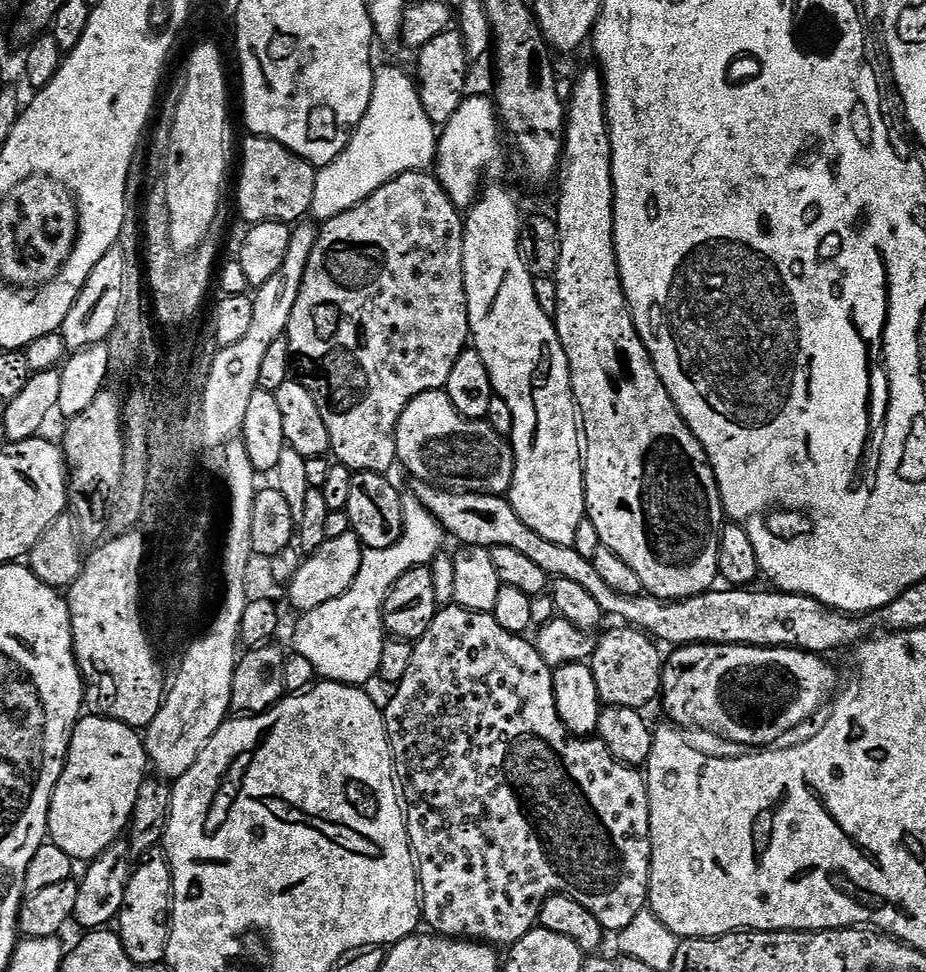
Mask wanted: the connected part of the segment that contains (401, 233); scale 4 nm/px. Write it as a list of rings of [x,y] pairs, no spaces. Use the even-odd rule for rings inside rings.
[[[427,171],[407,172],[379,188],[370,198],[366,198],[358,206],[338,214],[333,220],[323,221],[319,229],[316,245],[310,254],[310,262],[306,266],[306,274],[302,278],[302,290],[298,290],[298,302],[294,302],[294,314],[290,314],[287,338],[288,349],[294,357],[294,368],[301,384],[314,394],[314,402],[318,402],[318,410],[322,410],[322,422],[326,422],[326,430],[330,430],[330,452],[339,463],[357,472],[391,473],[396,459],[396,427],[402,410],[406,410],[408,401],[418,394],[440,390],[447,385],[450,370],[454,370],[454,362],[463,354],[470,344],[468,330],[468,303],[464,289],[464,221],[461,209],[457,208],[446,190]]]

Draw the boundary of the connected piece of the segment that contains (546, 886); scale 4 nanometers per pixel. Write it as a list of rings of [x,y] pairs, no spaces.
[[[444,606],[437,611],[436,617],[432,620],[432,624],[424,631],[424,635],[415,641],[413,657],[410,658],[409,669],[406,670],[405,676],[395,685],[396,693],[392,696],[392,701],[387,705],[383,705],[384,725],[388,731],[388,741],[392,743],[392,762],[394,765],[394,775],[398,781],[399,791],[402,793],[402,803],[406,809],[406,820],[411,828],[410,843],[412,846],[412,854],[418,865],[418,879],[420,881],[420,911],[422,920],[425,925],[429,924],[433,933],[441,936],[450,936],[453,938],[471,938],[477,942],[487,942],[493,946],[511,946],[517,940],[527,934],[531,928],[537,927],[540,918],[540,906],[545,899],[553,894],[561,896],[569,896],[571,900],[576,900],[582,906],[586,906],[586,910],[590,910],[590,914],[594,914],[594,918],[598,918],[598,922],[603,926],[605,933],[618,934],[623,928],[628,926],[630,922],[638,916],[640,912],[645,911],[648,904],[648,879],[652,873],[652,839],[650,838],[650,798],[648,797],[648,782],[645,773],[639,767],[624,764],[612,755],[612,751],[601,742],[598,738],[581,738],[570,735],[567,726],[562,722],[562,718],[556,709],[554,702],[554,686],[552,685],[553,669],[542,658],[542,654],[538,654],[535,643],[531,639],[525,638],[523,635],[506,630],[502,626],[498,626],[496,617],[491,612],[475,612],[469,608],[459,606]]]

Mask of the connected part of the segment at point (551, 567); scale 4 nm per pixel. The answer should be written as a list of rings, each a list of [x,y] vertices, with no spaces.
[[[423,482],[417,483],[414,488],[415,496],[420,499],[422,506],[426,506],[426,510],[437,520],[441,528],[444,529],[445,533],[449,537],[452,536],[456,540],[461,540],[461,545],[467,546],[469,544],[476,544],[480,548],[487,548],[489,550],[496,547],[496,545],[510,546],[514,550],[521,551],[522,554],[526,554],[526,558],[533,560],[537,566],[542,569],[550,578],[559,578],[561,580],[569,580],[570,582],[578,582],[578,586],[582,586],[586,590],[590,590],[591,596],[594,597],[594,602],[598,602],[601,613],[607,614],[608,612],[612,616],[621,616],[625,625],[639,628],[649,634],[651,634],[657,641],[663,642],[668,646],[683,646],[686,644],[749,644],[750,646],[762,646],[763,648],[801,648],[804,652],[815,652],[817,654],[828,654],[831,648],[840,648],[843,644],[851,645],[853,642],[859,641],[861,637],[865,635],[863,619],[860,618],[849,618],[845,613],[838,612],[834,608],[826,607],[822,602],[818,602],[812,596],[799,596],[797,592],[781,592],[779,590],[768,590],[772,592],[751,592],[753,589],[748,586],[720,586],[715,590],[709,590],[707,592],[699,592],[696,596],[687,596],[680,600],[660,600],[657,596],[649,596],[647,594],[637,594],[634,596],[624,596],[618,590],[610,590],[609,584],[603,580],[601,575],[598,574],[598,570],[594,570],[591,559],[587,555],[583,556],[579,552],[579,547],[576,546],[558,546],[558,542],[550,542],[546,538],[542,538],[542,534],[534,534],[534,530],[530,530],[530,526],[526,526],[526,522],[522,522],[522,518],[518,518],[518,514],[513,510],[511,504],[508,503],[504,496],[487,496],[481,492],[465,492],[463,490],[453,490],[450,488],[438,488],[434,484],[425,484]]]

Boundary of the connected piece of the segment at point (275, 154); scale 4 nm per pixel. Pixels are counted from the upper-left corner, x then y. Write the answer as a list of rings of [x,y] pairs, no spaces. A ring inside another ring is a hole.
[[[249,135],[247,139],[244,144],[244,157],[240,160],[240,185],[236,188],[236,204],[240,207],[241,218],[248,220],[249,225],[277,220],[279,224],[292,226],[303,221],[312,210],[317,169],[310,161],[294,154],[277,140],[267,140],[264,136],[254,135]]]

